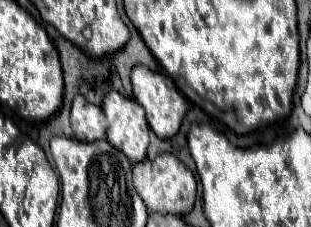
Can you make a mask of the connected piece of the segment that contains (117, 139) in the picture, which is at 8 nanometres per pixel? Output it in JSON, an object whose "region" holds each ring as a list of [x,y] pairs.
{"region":[[[111,91],[103,101],[103,111],[109,121],[107,141],[121,149],[129,161],[143,161],[149,145],[149,125],[143,107],[135,99]]]}

